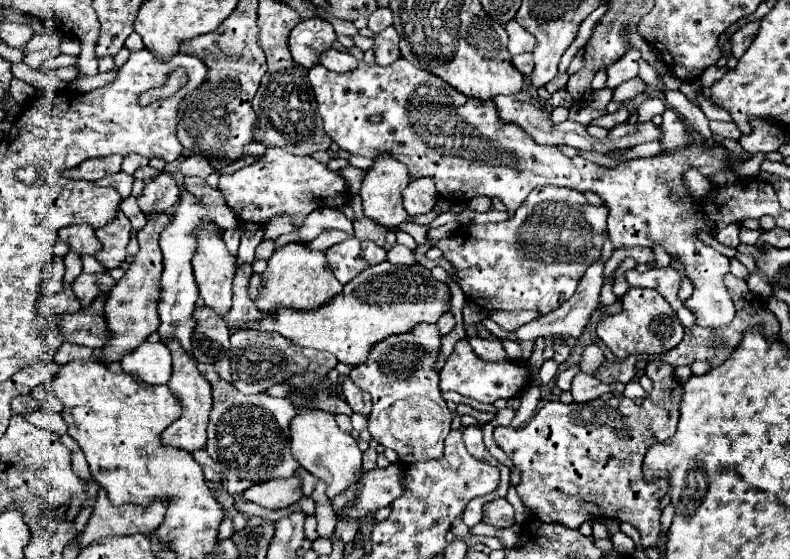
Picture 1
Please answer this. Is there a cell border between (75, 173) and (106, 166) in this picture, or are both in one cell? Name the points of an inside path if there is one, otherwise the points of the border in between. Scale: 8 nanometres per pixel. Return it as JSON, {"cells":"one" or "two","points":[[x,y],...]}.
{"cells":"one","points":[[76,174],[85,169]]}

